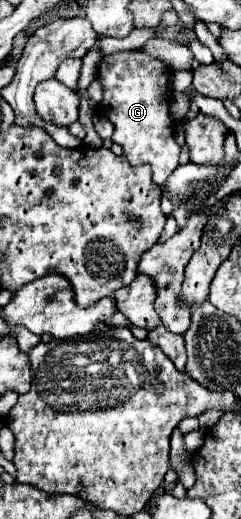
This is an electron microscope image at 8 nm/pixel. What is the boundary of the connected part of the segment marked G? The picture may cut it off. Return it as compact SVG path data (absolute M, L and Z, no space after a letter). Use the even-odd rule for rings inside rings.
M122 50L102 58L98 76L104 88L104 100L98 112L114 124L112 142L122 146L130 166L152 166L152 180L162 188L162 212L170 214L176 208L176 200L166 192L166 180L180 166L178 156L182 150L174 138L174 120L170 118L170 68L162 60L150 58L144 50Z

